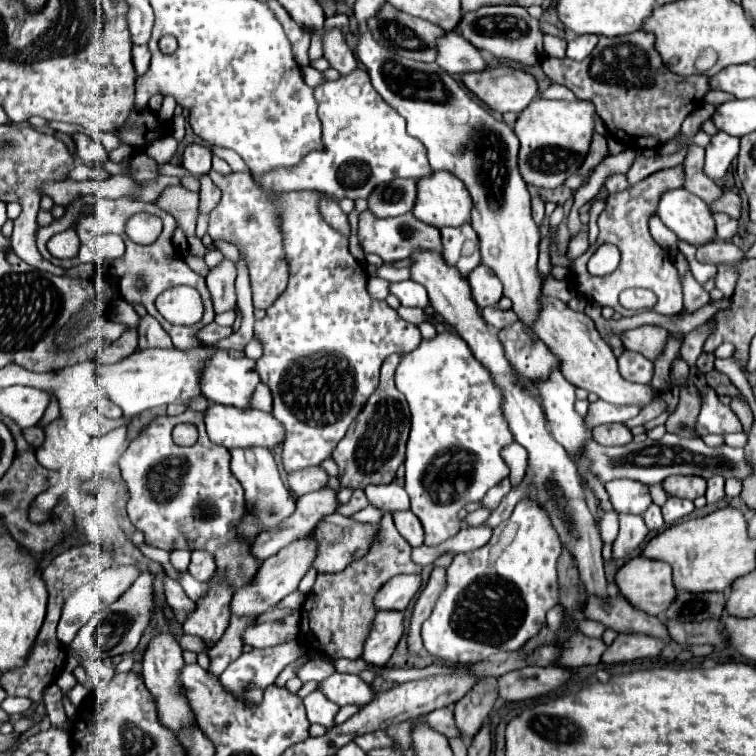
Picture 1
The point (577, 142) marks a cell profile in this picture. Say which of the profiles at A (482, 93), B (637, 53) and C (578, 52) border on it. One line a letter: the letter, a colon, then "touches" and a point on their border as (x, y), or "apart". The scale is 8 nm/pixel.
A: touches (528, 104)
B: touches (592, 103)
C: apart

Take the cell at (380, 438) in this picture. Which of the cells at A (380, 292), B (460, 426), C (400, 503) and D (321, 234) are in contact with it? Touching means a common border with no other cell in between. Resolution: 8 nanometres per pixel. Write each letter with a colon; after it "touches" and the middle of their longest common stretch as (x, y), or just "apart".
A: apart
B: touches (407, 404)
C: touches (378, 484)
D: touches (367, 399)

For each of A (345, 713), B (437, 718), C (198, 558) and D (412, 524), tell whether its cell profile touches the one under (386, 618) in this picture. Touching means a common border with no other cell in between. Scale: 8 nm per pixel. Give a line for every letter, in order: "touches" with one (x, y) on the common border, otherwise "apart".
A: apart
B: apart
C: apart
D: apart

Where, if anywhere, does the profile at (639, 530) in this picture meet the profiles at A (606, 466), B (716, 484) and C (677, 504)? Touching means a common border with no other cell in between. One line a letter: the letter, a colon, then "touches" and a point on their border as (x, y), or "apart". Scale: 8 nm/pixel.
A: apart
B: apart
C: apart

